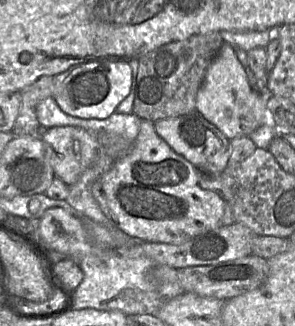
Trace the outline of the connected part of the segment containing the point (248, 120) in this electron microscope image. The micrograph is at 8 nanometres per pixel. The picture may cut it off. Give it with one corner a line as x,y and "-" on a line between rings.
226,41
206,72
197,93
196,109
230,141
250,135
269,121
266,97
251,87
245,69
236,57
234,46

